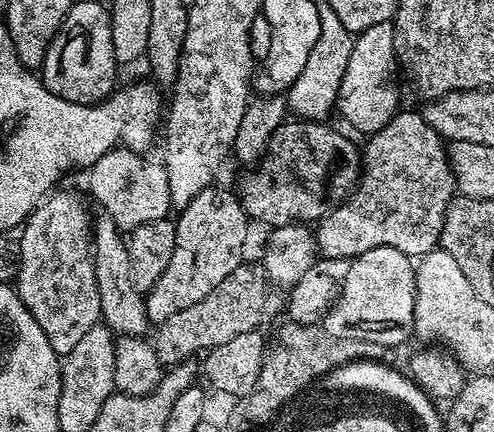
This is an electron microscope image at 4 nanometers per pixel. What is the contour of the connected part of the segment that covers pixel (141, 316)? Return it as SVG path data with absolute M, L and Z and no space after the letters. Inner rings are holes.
M105 213L99 214L92 223L92 254L96 289L100 289L101 322L105 323L115 336L142 337L151 330L152 324L146 312L146 300L143 292L132 285L130 266L128 265L127 236Z

